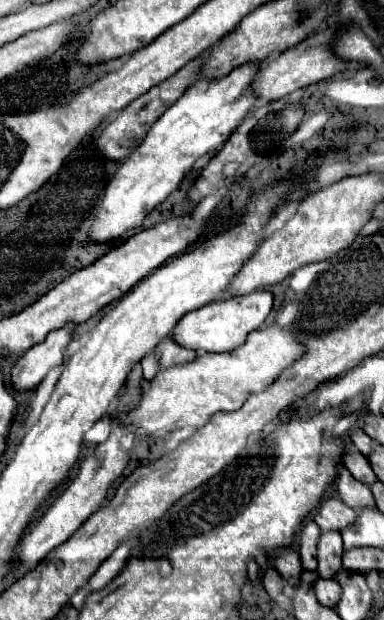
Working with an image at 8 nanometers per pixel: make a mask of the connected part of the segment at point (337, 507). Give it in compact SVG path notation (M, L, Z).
M327 497L319 503L319 507L315 509L315 513L311 513L313 521L321 527L321 531L341 531L343 527L351 525L357 517L357 511L347 507L343 501L339 501L337 497Z

